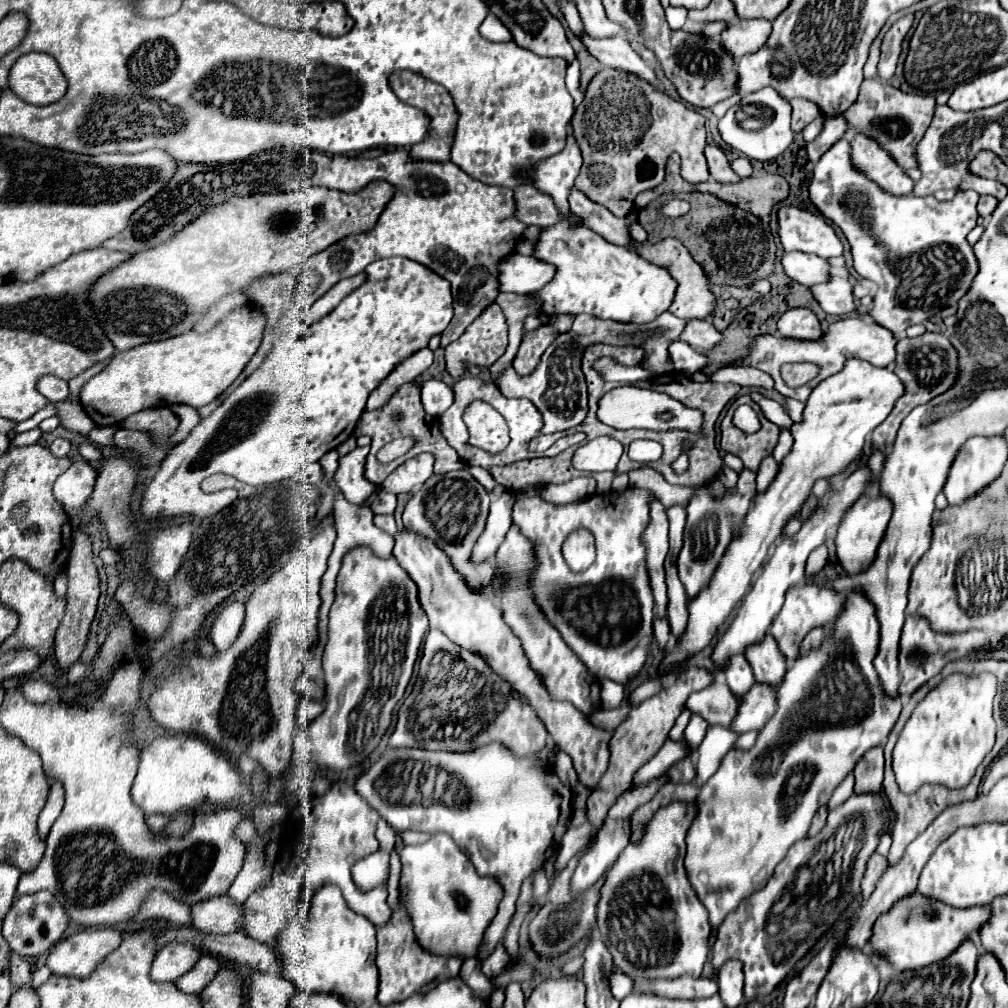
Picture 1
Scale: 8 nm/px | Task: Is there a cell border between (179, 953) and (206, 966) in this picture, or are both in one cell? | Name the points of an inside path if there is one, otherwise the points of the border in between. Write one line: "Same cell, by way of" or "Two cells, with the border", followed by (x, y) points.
Two cells, with the border (174, 983), (180, 976), (183, 976), (196, 965), (201, 953)

